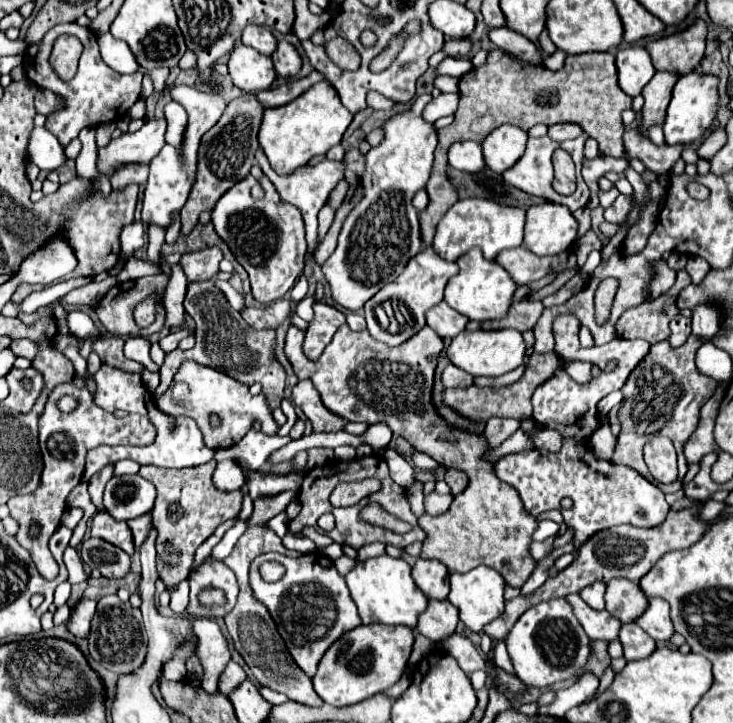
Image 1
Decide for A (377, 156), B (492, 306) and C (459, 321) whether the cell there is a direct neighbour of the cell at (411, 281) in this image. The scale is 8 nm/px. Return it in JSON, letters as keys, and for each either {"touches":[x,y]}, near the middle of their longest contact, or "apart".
{"A":{"touches":[391,281]},"B":{"touches":[450,279]},"C":{"touches":[429,309]}}

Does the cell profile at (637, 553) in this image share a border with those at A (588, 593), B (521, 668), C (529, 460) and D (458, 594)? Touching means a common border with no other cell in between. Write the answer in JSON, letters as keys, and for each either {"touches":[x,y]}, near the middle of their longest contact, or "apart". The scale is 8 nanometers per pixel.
{"A":{"touches":[593,583]},"B":{"touches":[530,607]},"C":{"touches":[624,524]},"D":{"touches":[495,618]}}

